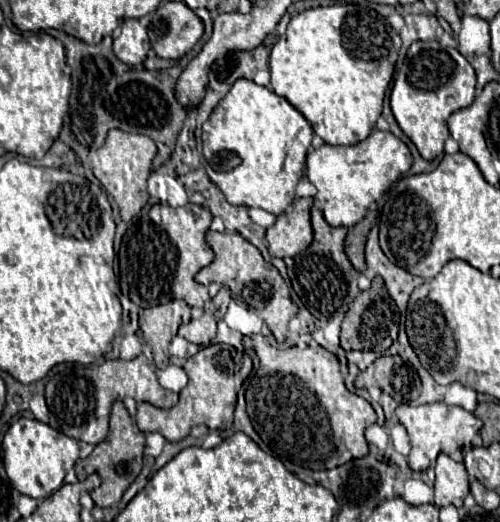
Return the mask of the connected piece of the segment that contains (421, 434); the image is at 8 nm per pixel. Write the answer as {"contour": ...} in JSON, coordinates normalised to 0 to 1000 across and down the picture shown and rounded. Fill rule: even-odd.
{"contour":[[[832,699],[832,711],[836,711],[840,730],[844,730],[844,753],[836,761],[836,772],[860,774],[806,772],[792,784],[792,795],[796,795],[800,810],[812,818],[816,833],[820,833],[820,845],[824,845],[824,864],[816,872],[816,891],[824,895],[824,902],[852,902],[856,895],[864,895],[872,887],[876,868],[892,868],[902,875],[908,864],[916,864],[924,856],[930,856],[922,864],[928,881],[928,872],[940,860],[952,856],[944,851],[944,845],[948,835],[958,830],[964,807],[956,799],[948,799],[944,791],[928,787],[924,780],[896,780],[892,772],[872,772],[872,768],[884,768],[884,761],[892,753],[892,741],[876,738],[844,699]]]}

